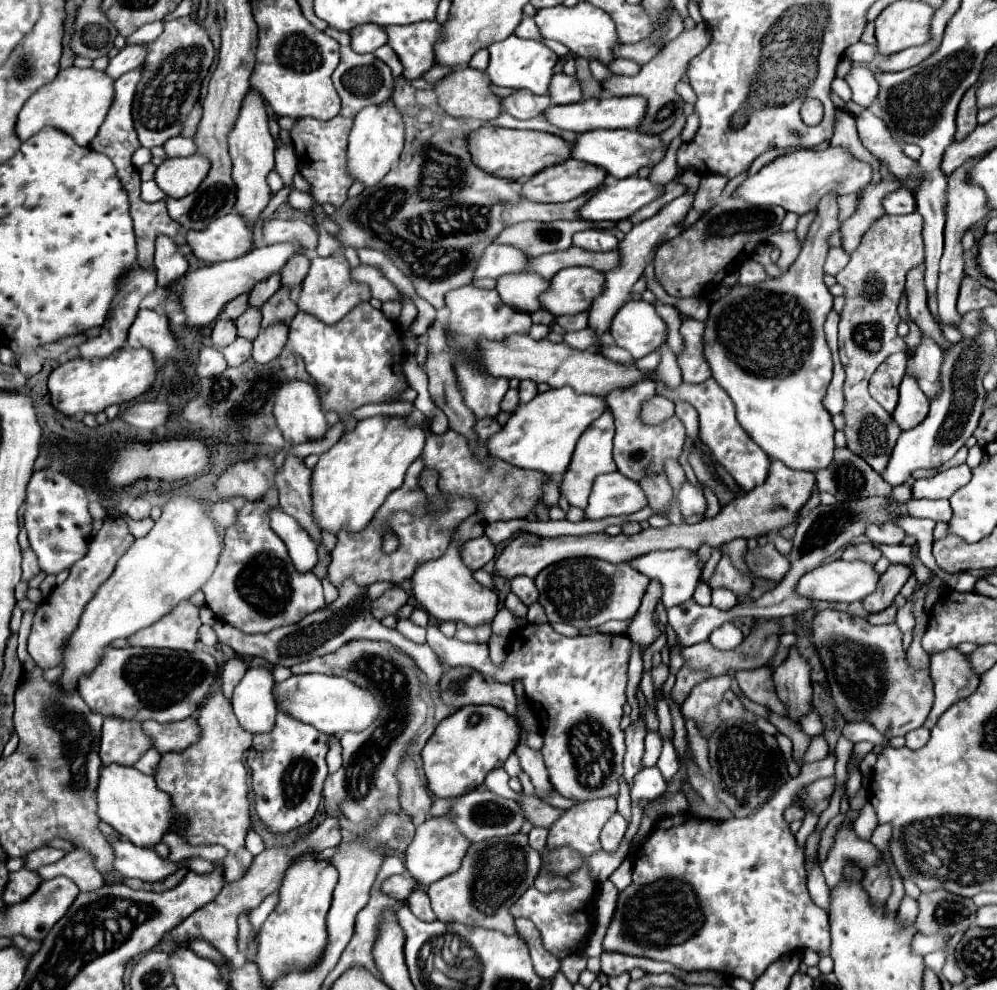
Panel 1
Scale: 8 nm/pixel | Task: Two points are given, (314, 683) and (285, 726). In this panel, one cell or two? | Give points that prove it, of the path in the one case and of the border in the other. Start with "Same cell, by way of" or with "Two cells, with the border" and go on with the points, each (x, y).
Two cells, with the border (278, 709), (284, 710), (289, 716), (295, 717), (298, 721), (313, 725), (318, 731), (329, 736)

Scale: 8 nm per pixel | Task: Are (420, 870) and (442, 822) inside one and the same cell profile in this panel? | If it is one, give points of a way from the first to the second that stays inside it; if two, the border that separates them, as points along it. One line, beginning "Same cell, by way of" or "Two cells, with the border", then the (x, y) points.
Same cell, by way of (429, 843)

